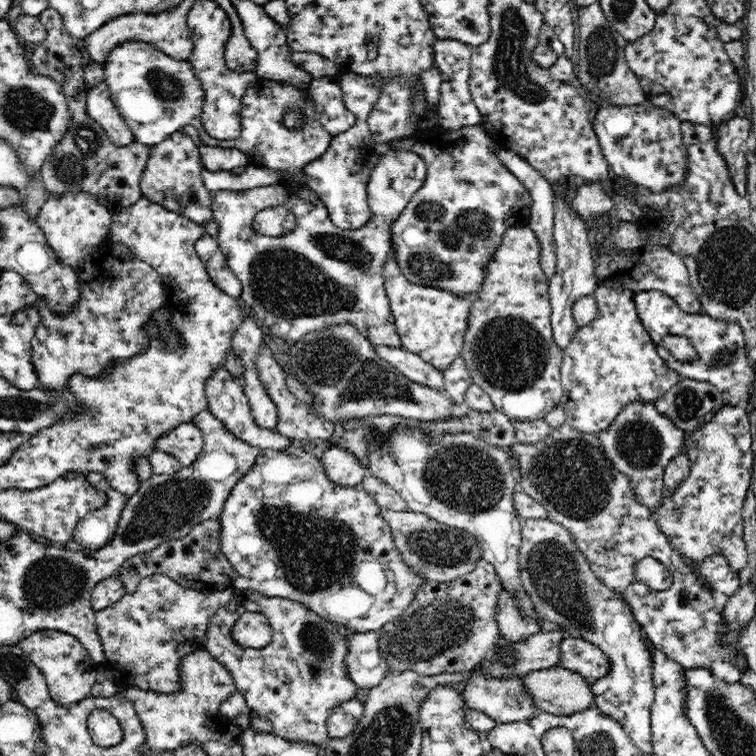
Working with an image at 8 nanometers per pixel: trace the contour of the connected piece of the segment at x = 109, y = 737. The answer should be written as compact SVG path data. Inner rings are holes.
M104 710L92 712L87 724L91 739L98 746L114 746L126 738L120 722L110 712Z

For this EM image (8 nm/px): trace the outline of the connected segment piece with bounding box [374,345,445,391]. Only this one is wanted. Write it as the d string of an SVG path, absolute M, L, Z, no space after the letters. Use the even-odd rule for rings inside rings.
M374 345L378 356L395 366L406 378L412 382L419 382L434 390L444 391L443 374L420 355L408 352L404 348Z

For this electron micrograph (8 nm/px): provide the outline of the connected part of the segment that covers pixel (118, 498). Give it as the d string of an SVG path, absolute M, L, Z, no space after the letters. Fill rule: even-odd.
M88 473L85 477L90 484L105 491L107 503L105 507L90 511L80 519L74 530L73 540L81 544L84 549L97 551L114 538L122 509L129 496L109 487L103 474Z

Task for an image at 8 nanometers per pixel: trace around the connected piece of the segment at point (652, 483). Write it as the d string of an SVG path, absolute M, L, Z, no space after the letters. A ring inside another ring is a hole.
M635 401L626 404L610 426L595 435L616 470L630 479L630 488L638 503L654 510L661 507L666 465L684 450L684 433L668 416L658 412L653 403Z

